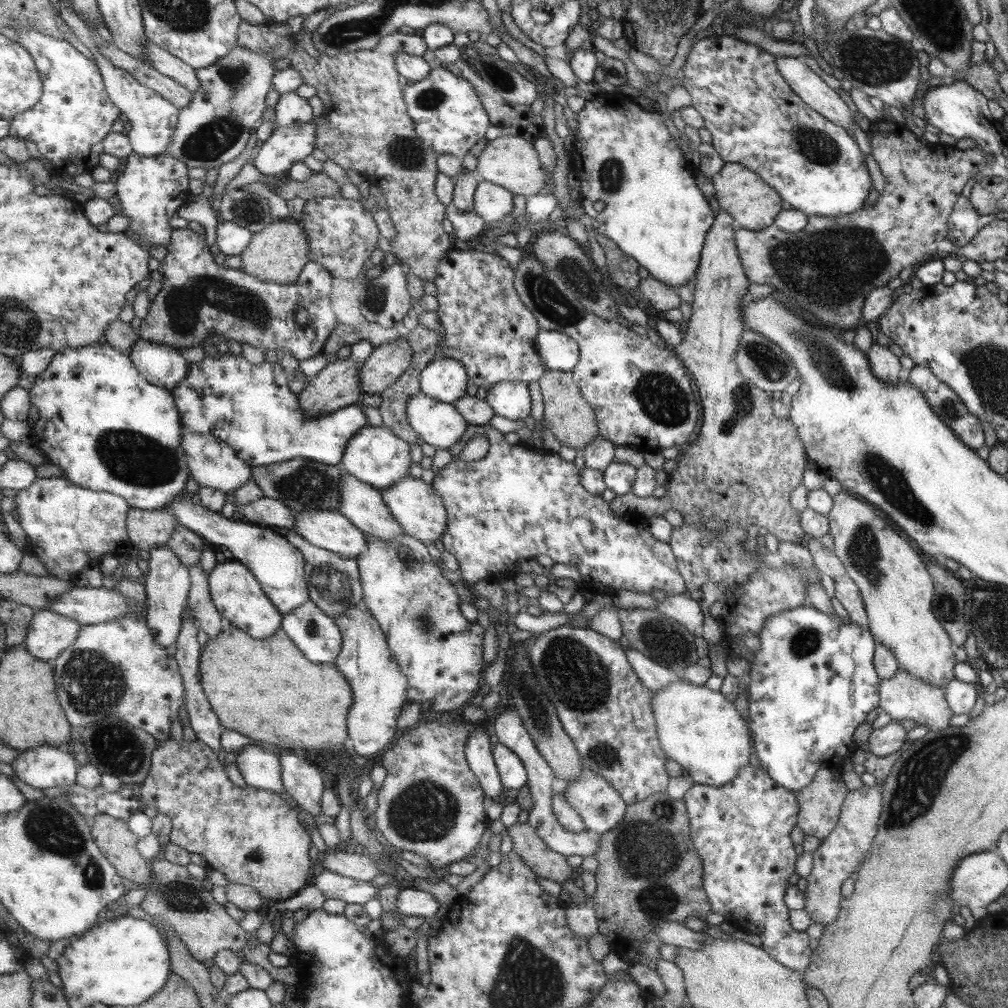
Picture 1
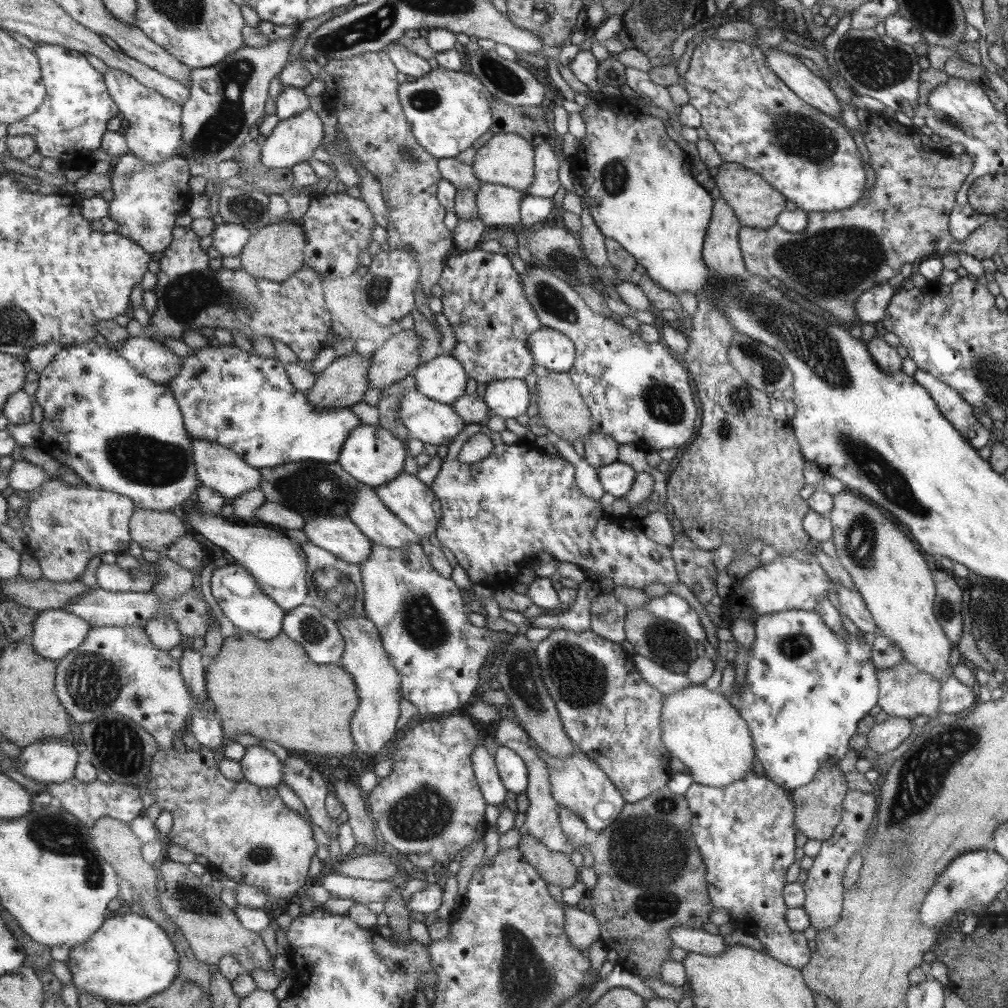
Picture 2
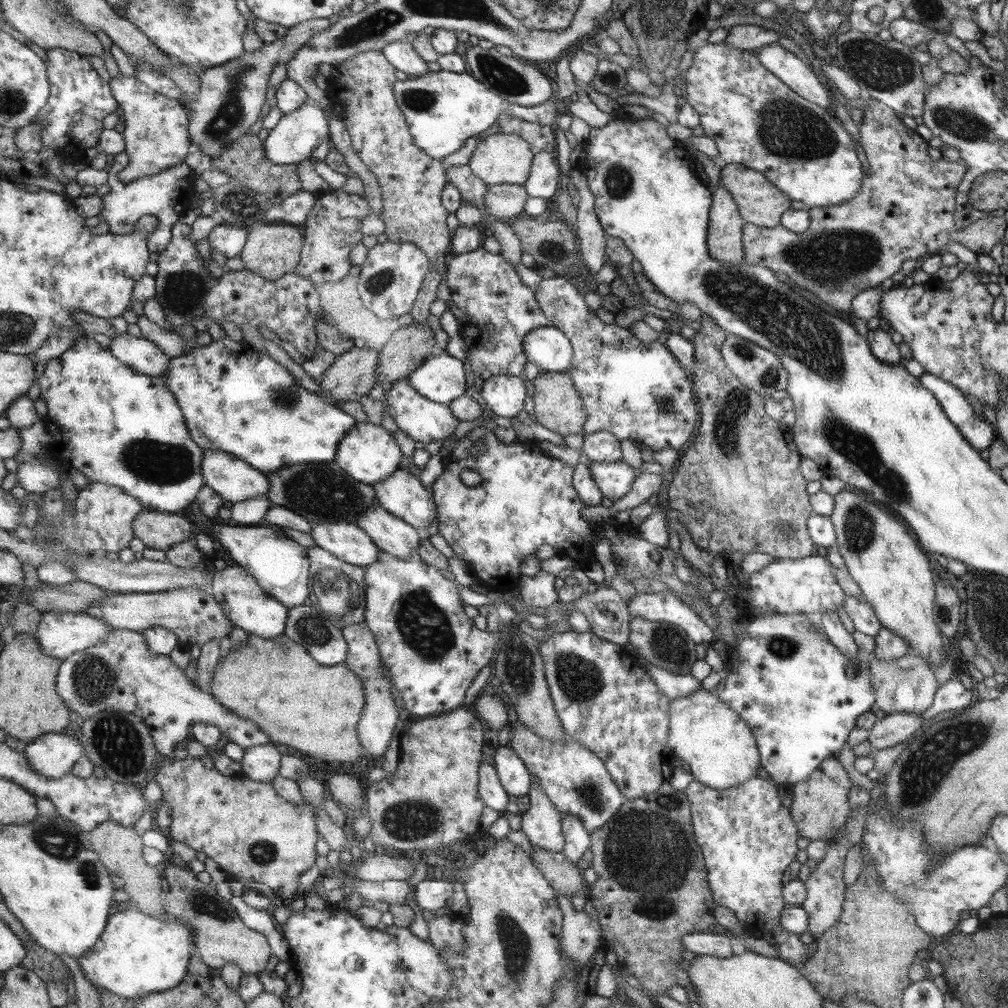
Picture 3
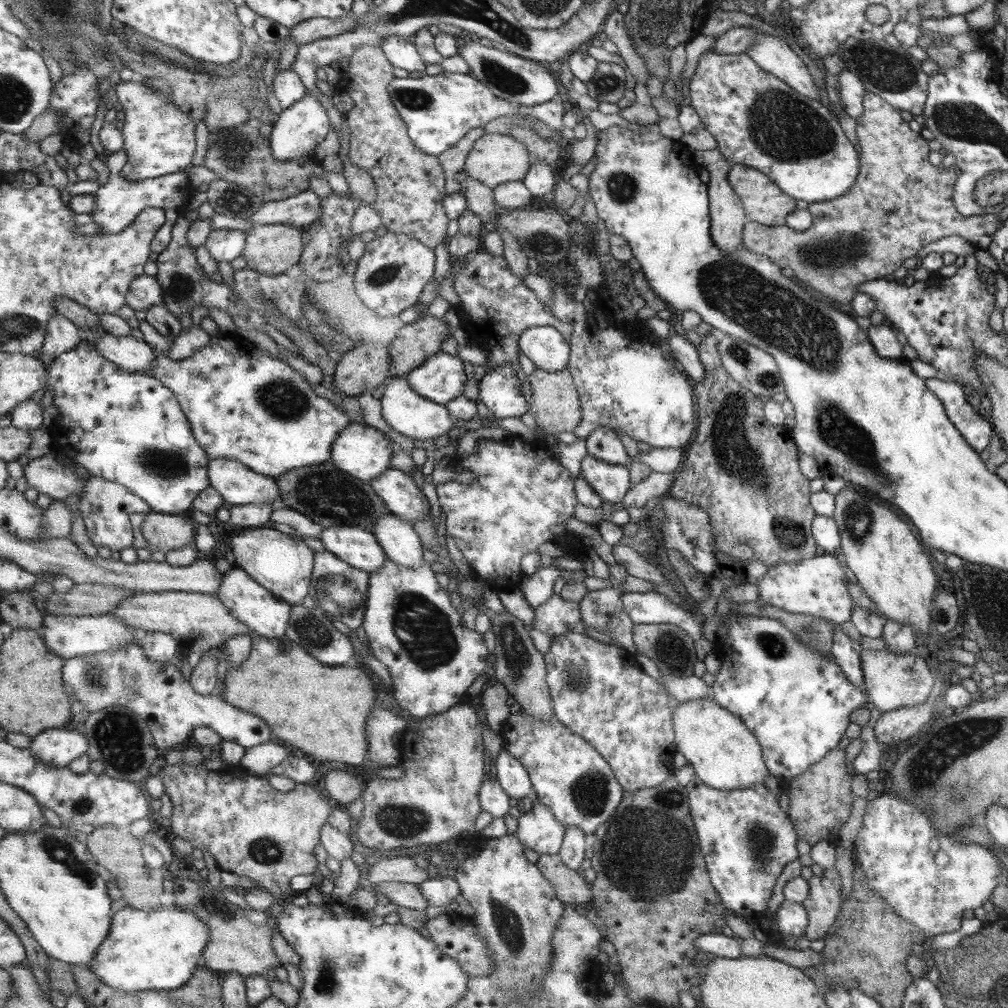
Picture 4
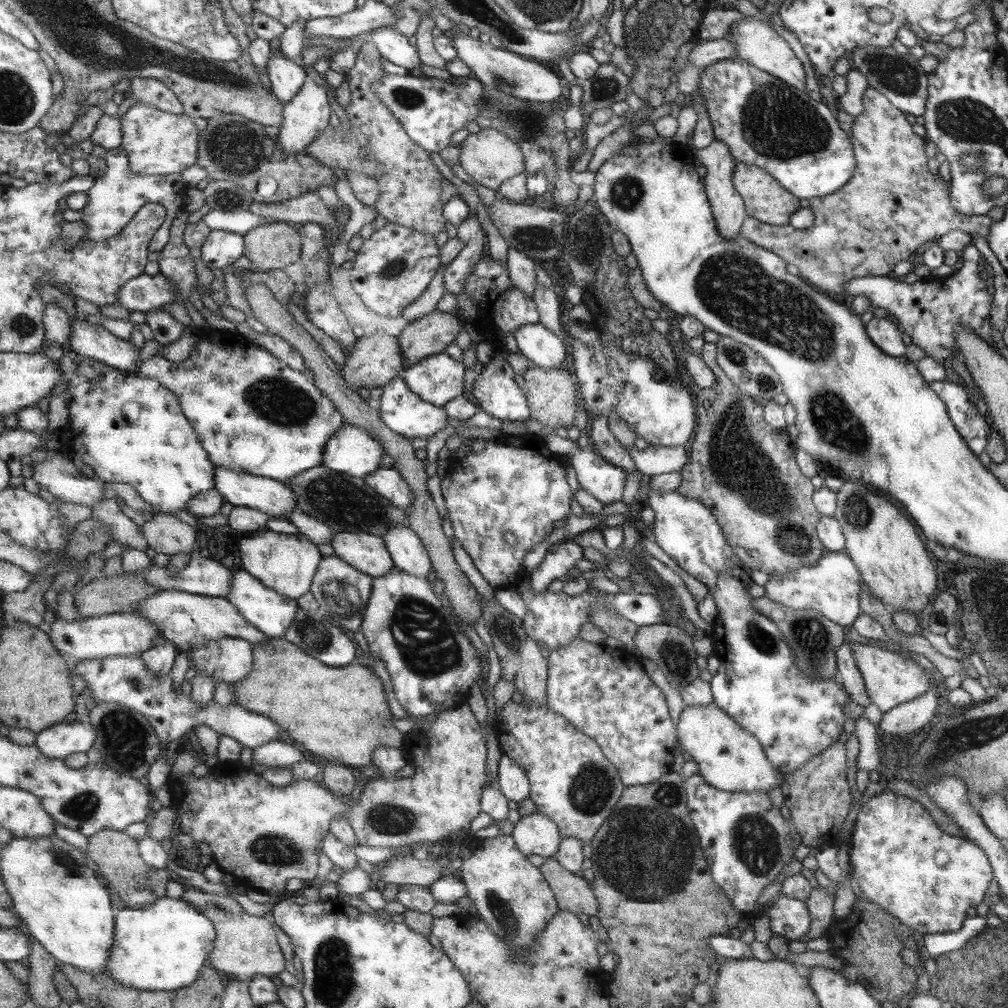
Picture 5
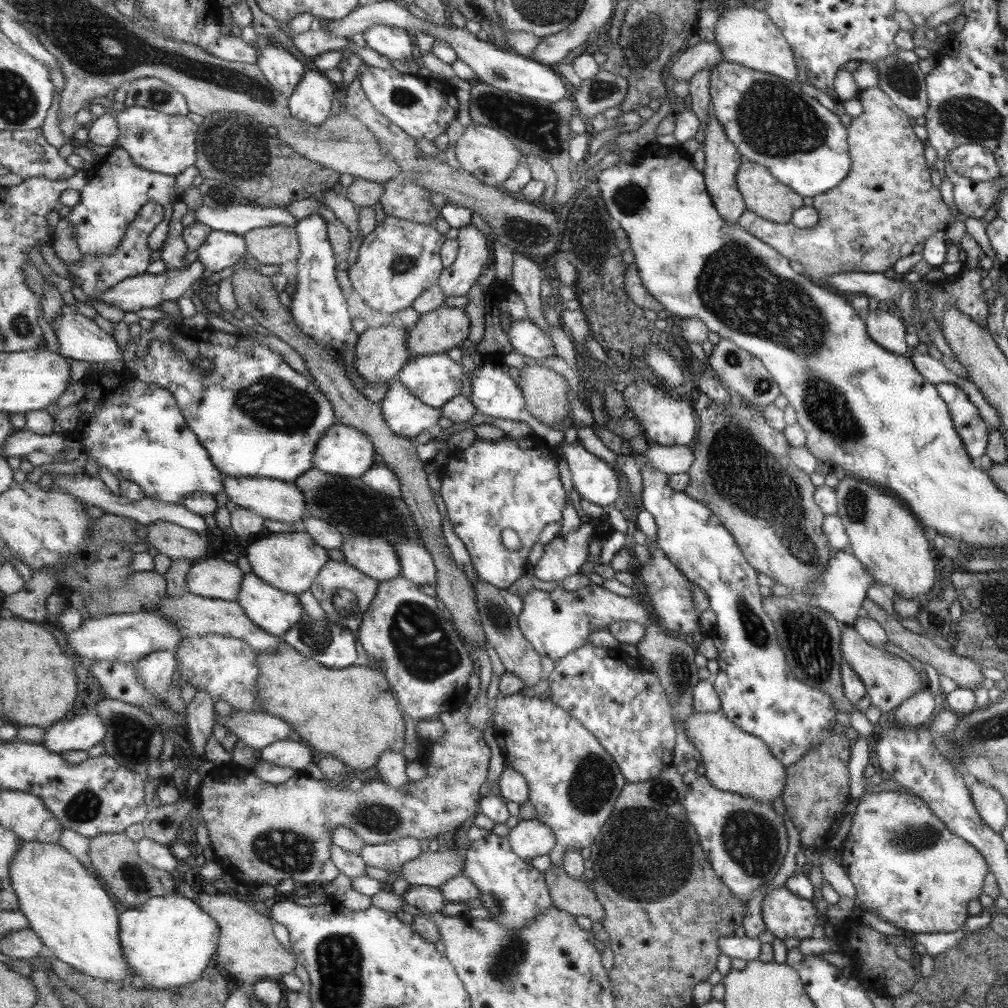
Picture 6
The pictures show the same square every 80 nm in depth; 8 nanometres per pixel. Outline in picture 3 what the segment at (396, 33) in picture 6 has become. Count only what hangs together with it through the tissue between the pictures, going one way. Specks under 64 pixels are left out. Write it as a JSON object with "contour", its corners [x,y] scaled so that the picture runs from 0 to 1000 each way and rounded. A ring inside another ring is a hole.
{"contour":[[[394,40],[383,44],[378,50],[381,56],[405,76],[416,76],[425,72],[422,61],[409,49],[406,41]]]}

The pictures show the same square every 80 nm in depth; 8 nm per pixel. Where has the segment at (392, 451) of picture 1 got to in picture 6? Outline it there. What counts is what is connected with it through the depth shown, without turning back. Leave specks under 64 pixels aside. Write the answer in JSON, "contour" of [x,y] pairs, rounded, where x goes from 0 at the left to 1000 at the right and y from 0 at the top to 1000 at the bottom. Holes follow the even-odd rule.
{"contour":[[[338,420],[326,424],[313,440],[311,463],[329,471],[356,475],[370,460],[369,438],[357,426]]]}

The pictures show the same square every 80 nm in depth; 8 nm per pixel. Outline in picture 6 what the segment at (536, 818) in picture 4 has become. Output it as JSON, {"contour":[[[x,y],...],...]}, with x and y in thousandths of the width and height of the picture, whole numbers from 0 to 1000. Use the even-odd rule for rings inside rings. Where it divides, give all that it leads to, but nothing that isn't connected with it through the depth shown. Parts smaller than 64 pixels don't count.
{"contour":[[[533,813],[515,814],[504,826],[508,844],[519,853],[545,847],[552,833],[547,822]]]}

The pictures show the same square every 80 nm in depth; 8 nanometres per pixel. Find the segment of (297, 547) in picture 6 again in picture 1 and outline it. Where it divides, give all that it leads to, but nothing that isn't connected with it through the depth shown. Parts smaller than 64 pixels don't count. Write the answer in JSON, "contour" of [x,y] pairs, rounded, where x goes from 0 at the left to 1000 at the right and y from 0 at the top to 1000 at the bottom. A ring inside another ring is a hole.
{"contour":[[[181,491],[170,496],[166,506],[173,509],[178,520],[198,530],[207,540],[223,542],[230,549],[230,554],[245,561],[281,611],[308,595],[302,570],[302,553],[298,545],[287,538],[285,531],[277,531],[272,524],[267,526],[264,522],[247,519],[241,514],[234,517],[223,514],[219,509],[211,508],[211,505]]]}

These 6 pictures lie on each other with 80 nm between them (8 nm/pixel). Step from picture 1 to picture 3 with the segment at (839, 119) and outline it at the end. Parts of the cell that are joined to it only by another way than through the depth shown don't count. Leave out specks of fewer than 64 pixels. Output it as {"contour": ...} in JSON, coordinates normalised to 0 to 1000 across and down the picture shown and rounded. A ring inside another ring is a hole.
{"contour":[[[766,42],[751,50],[752,60],[767,75],[774,77],[787,91],[814,107],[822,107],[822,91],[814,85],[809,73],[791,60],[787,53]]]}

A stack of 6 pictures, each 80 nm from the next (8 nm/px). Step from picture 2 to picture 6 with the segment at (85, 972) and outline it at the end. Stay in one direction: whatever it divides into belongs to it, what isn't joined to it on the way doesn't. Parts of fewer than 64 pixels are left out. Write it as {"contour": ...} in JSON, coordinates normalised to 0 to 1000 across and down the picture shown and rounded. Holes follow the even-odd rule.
{"contour":[[[174,885],[149,891],[137,902],[126,901],[122,904],[119,907],[119,928],[125,955],[135,966],[136,974],[141,972],[145,981],[156,983],[174,982],[199,972],[205,960],[213,955],[220,929],[218,918],[198,897]]]}

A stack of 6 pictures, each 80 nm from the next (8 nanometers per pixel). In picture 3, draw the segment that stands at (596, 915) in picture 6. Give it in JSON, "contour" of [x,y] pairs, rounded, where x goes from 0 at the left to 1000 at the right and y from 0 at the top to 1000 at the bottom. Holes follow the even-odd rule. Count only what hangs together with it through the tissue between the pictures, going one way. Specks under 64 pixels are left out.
{"contour":[[[527,840],[528,857],[544,872],[553,885],[564,891],[580,878],[576,863],[558,846],[547,845],[545,842]]]}

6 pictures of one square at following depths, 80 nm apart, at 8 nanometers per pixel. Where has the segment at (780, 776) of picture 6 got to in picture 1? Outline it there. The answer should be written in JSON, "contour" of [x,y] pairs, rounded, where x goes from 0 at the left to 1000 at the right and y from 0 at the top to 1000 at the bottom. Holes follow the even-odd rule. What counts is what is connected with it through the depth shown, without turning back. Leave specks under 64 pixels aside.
{"contour":[[[678,673],[670,674],[650,687],[647,707],[660,750],[672,756],[688,777],[714,781],[729,773],[733,764],[741,759],[745,746],[741,720],[727,698],[713,687],[685,679]]]}

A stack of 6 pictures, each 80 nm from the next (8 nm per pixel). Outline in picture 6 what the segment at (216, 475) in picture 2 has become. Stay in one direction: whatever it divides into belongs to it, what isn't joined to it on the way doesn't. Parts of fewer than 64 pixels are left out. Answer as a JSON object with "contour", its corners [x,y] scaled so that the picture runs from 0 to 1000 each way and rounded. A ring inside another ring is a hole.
{"contour":[[[222,470],[222,487],[235,502],[250,506],[261,514],[285,518],[291,520],[295,525],[301,520],[305,499],[301,489],[292,479],[251,473],[235,474]]]}

